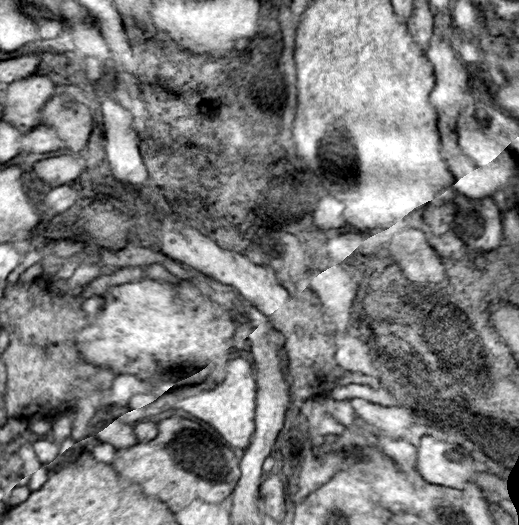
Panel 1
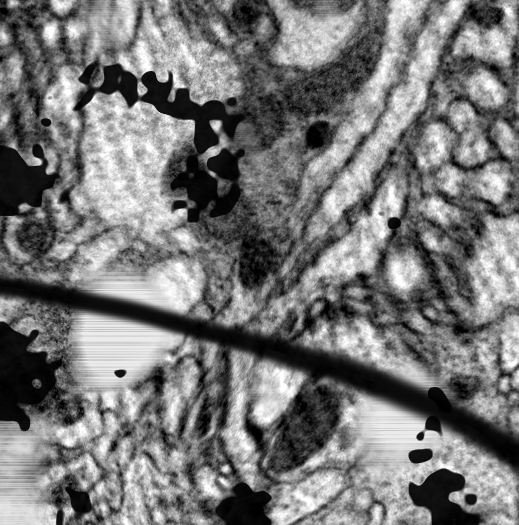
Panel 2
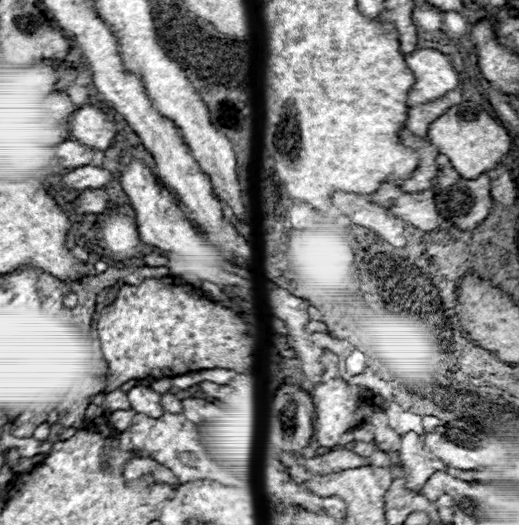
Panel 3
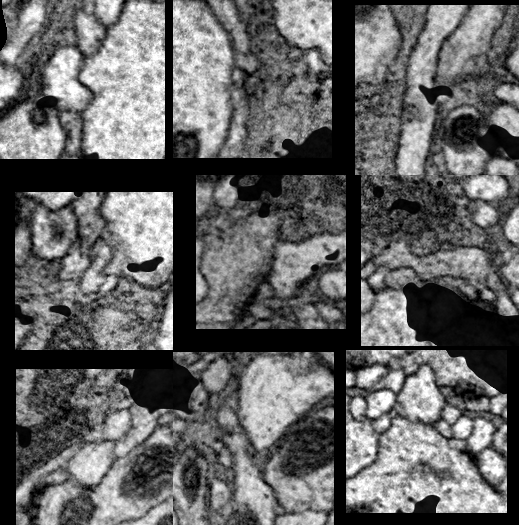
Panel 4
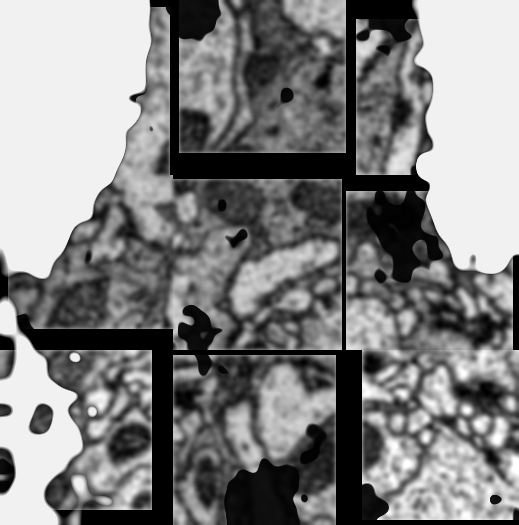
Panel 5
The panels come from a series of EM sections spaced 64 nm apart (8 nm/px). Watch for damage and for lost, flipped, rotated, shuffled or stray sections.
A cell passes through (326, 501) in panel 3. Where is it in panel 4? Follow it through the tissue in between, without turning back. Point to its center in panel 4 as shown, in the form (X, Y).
(220, 494)

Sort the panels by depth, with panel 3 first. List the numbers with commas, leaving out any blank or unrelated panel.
3, 2, 1, 5, 4

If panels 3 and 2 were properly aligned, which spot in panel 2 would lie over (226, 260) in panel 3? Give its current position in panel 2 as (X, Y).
(295, 282)

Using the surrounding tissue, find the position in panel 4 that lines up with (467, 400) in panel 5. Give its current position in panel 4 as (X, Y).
(450, 402)

